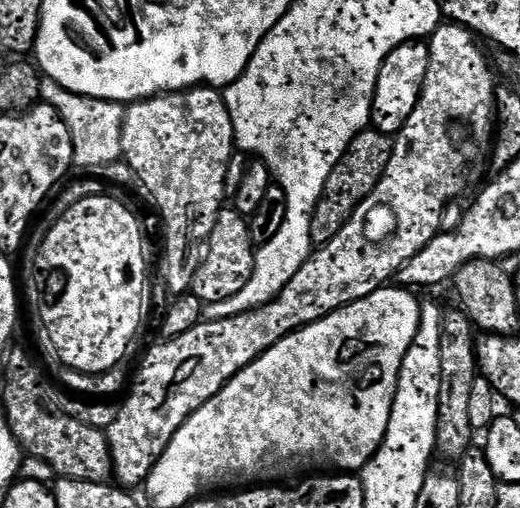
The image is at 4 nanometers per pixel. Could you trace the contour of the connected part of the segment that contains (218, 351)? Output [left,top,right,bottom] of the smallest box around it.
[104,25,496,486]

